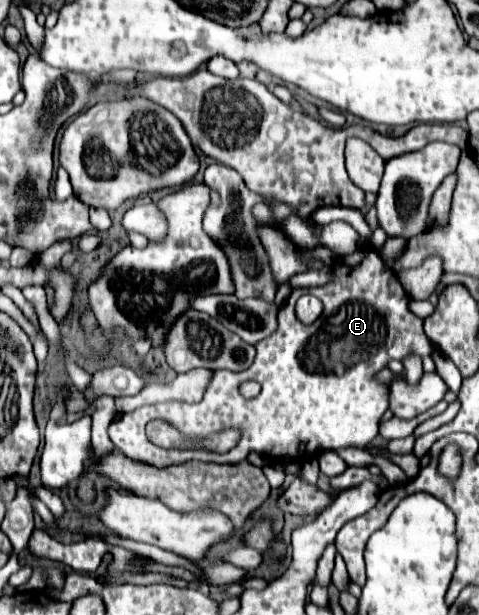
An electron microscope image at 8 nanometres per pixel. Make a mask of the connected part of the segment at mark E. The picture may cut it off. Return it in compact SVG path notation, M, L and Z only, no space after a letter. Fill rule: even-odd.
M358 250L352 256L344 256L340 262L334 264L334 282L322 286L322 288L296 288L286 304L280 306L278 312L278 328L272 336L266 340L260 340L256 344L256 360L248 370L242 372L230 372L230 370L218 370L214 372L214 378L202 398L200 404L186 404L186 402L164 402L154 406L142 406L134 412L128 412L120 416L116 422L108 426L108 434L114 442L114 446L124 452L130 458L150 462L158 468L186 462L186 460L210 460L210 462L238 462L248 456L250 450L256 450L258 454L266 458L278 458L284 454L300 452L302 456L312 456L316 450L336 450L344 446L356 446L364 448L372 442L372 438L378 434L378 424L382 414L388 410L388 386L370 380L378 370L388 366L390 360L402 360L408 354L420 354L428 356L432 354L432 346L428 344L428 338L422 330L422 320L414 316L408 308L408 296L398 282L396 274L390 272L390 268L384 266L380 260L380 254L376 250ZM302 294L312 294L324 302L324 314L314 324L306 326L302 324L294 314L294 304ZM252 380L262 386L260 394L254 398L244 398L240 394L240 384ZM150 418L202 418L202 432L214 434L222 432L226 428L240 430L240 440L236 448L232 448L226 454L216 452L188 452L188 450L166 450L160 446L154 446L146 438L146 424Z

